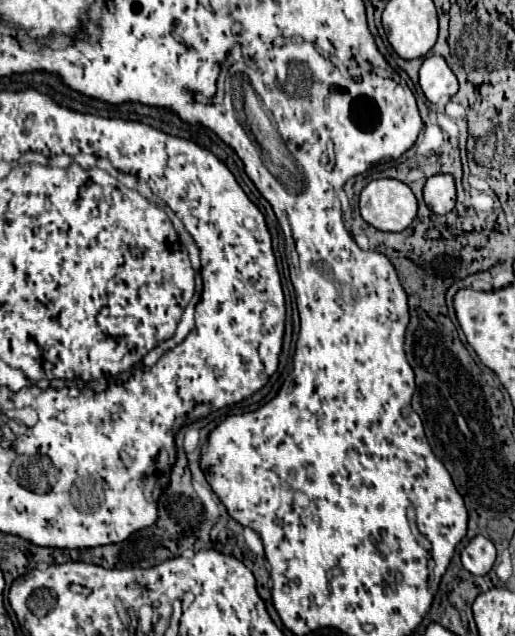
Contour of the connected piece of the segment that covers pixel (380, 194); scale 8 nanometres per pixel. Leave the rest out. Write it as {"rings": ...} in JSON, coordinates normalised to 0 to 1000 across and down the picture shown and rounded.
{"rings":[[[767,281],[720,285],[701,300],[701,341],[736,363],[775,366],[790,360],[810,338],[802,300]]]}

